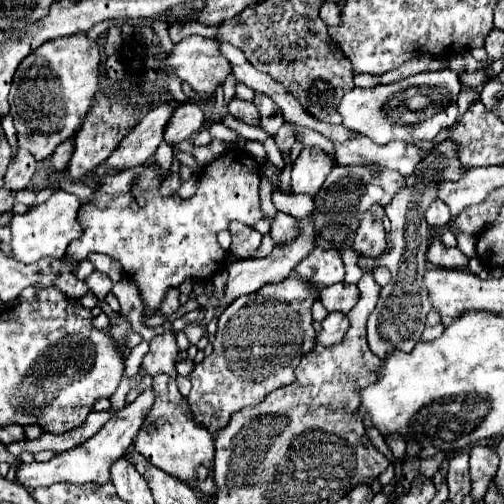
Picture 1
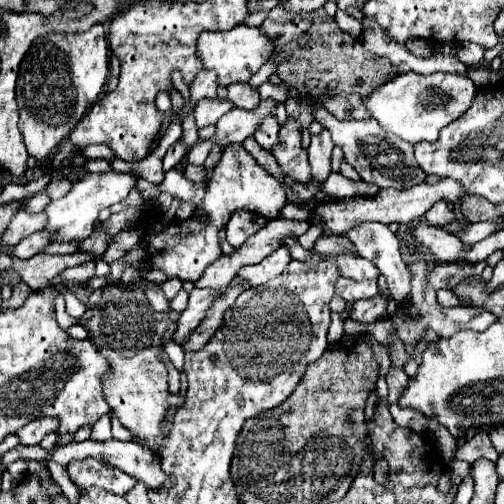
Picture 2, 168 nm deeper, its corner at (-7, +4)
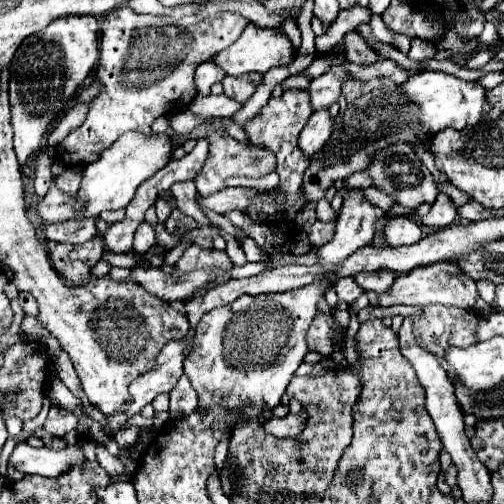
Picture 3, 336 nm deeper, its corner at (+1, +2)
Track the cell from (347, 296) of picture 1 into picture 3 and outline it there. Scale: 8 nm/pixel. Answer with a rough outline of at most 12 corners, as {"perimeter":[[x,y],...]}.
{"perimeter":[[352,277],[338,279],[334,289],[340,301],[352,303],[364,293]]}

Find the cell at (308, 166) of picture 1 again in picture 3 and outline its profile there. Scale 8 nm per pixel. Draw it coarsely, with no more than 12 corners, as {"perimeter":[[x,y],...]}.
{"perimeter":[[328,109],[312,113],[298,137],[306,157],[314,157],[332,133]]}

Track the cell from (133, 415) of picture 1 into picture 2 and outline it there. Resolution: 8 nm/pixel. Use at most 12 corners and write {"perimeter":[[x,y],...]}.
{"perimeter":[[98,459],[70,463],[70,479],[126,495],[138,483]]}

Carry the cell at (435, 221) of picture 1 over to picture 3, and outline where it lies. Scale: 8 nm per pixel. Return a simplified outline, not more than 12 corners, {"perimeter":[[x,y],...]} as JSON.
{"perimeter":[[438,195],[422,225],[442,229],[456,219],[456,205],[448,195]]}

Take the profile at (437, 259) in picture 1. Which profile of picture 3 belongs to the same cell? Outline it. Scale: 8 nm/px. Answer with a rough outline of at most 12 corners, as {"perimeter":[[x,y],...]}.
{"perimeter":[[408,217],[386,221],[384,237],[392,247],[414,245],[424,235]]}

